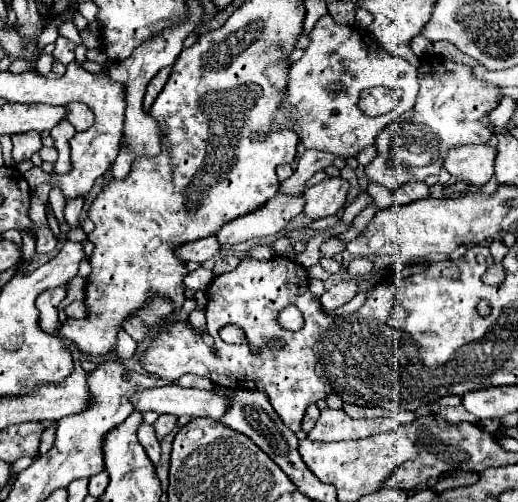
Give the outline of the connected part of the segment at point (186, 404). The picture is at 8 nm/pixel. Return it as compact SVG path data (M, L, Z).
M169 384L161 388L141 390L129 396L129 402L137 412L157 412L157 414L173 414L173 416L207 416L207 418L221 418L225 414L225 406L229 406L231 390L219 388L221 394L195 390L195 388L181 388L179 384Z

